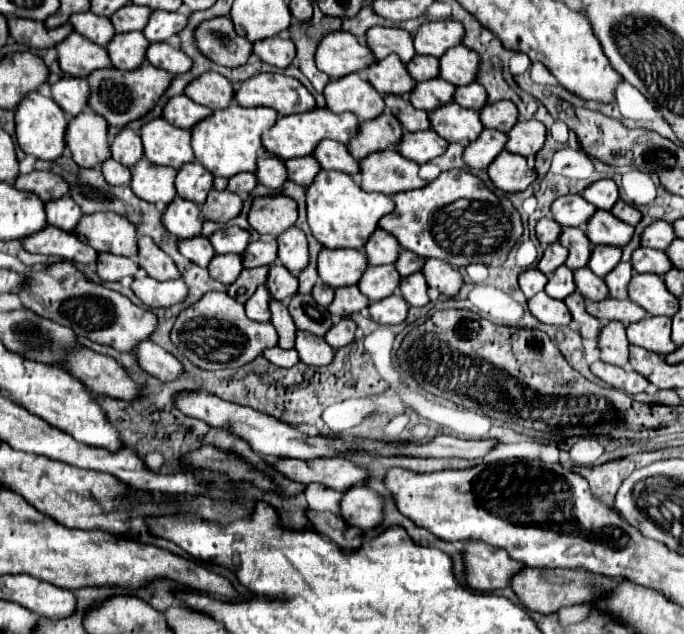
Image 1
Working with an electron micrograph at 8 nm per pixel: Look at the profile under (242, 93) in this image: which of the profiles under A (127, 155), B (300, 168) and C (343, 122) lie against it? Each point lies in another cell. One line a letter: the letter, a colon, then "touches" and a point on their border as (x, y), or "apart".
A: apart
B: apart
C: touches (297, 112)

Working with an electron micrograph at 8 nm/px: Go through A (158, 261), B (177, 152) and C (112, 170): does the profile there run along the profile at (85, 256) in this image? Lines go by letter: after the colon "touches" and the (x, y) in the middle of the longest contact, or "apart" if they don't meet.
A: apart
B: apart
C: apart

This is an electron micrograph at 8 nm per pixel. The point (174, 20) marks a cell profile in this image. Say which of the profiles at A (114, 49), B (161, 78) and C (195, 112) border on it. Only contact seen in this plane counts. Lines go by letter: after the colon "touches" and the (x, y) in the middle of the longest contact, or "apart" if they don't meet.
A: touches (144, 36)
B: apart
C: apart

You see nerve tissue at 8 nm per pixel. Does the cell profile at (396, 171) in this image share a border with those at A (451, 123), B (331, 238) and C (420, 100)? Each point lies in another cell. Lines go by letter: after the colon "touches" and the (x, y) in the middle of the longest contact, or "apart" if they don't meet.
A: apart
B: touches (369, 191)
C: apart

